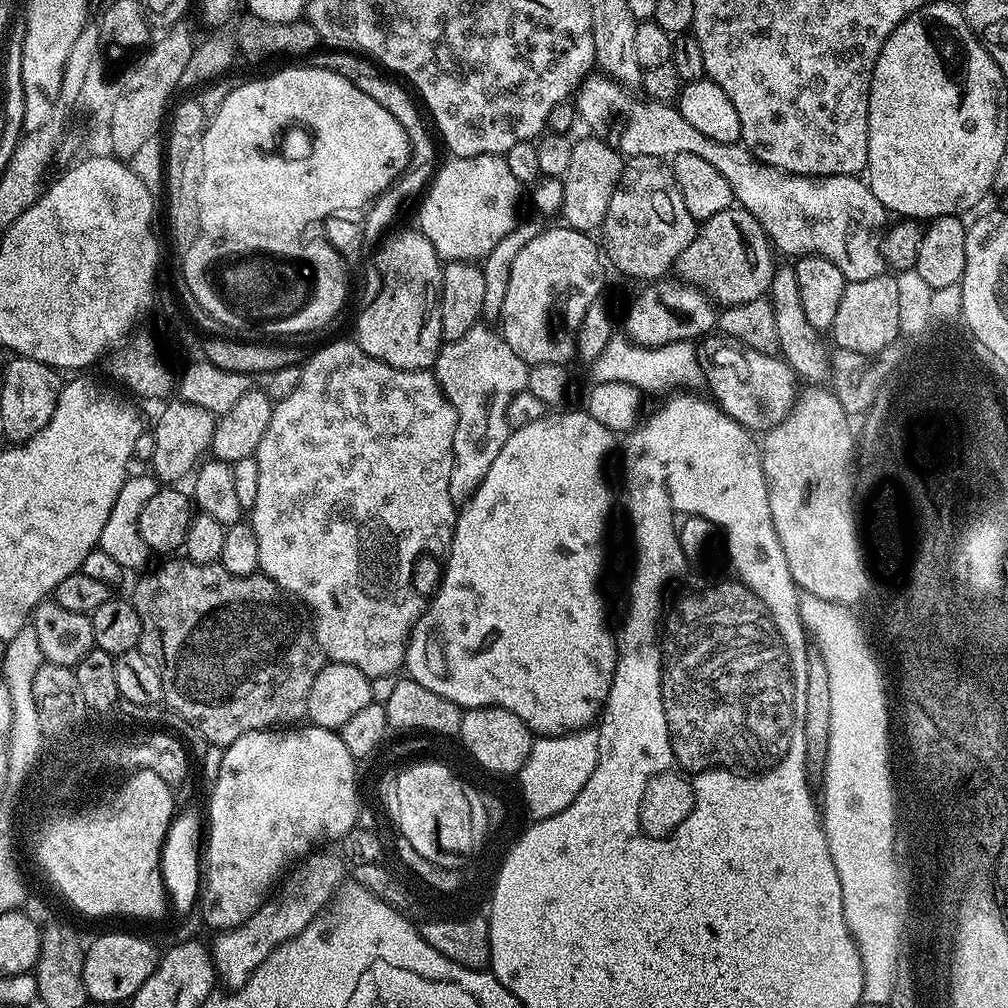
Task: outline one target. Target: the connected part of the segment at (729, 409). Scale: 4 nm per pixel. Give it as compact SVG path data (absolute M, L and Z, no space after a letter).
M709 334L698 344L698 368L712 391L711 399L731 420L737 420L753 434L769 432L792 413L798 399L798 377L787 360L767 356L725 334Z

